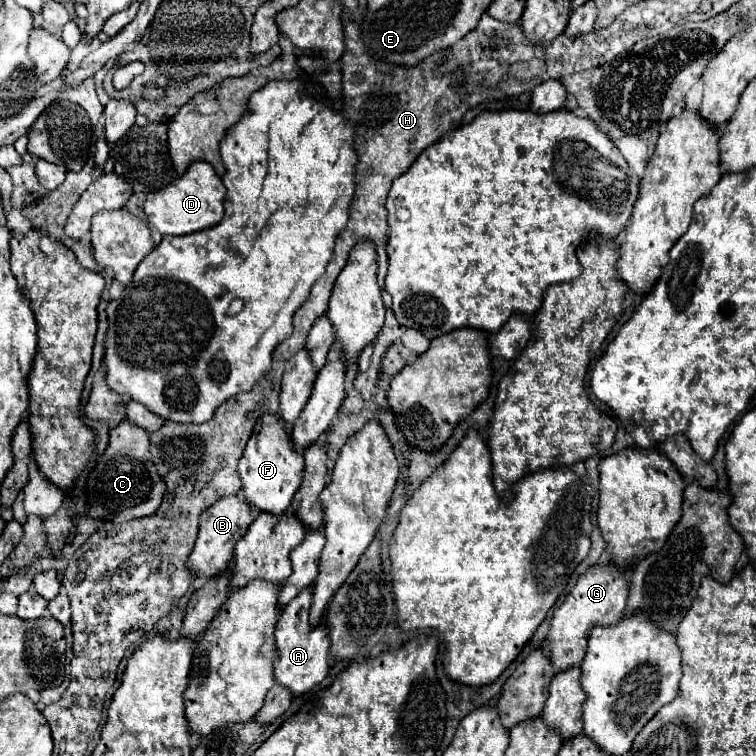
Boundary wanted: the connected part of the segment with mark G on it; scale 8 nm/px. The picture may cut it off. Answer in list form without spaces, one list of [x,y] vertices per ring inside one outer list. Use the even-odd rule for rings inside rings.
[[[590,566],[584,576],[578,578],[572,592],[566,596],[564,604],[554,612],[548,646],[550,646],[550,662],[556,672],[564,672],[572,666],[578,666],[580,654],[586,654],[586,640],[594,626],[616,626],[622,618],[624,606],[628,600],[628,582],[620,570],[614,566]]]

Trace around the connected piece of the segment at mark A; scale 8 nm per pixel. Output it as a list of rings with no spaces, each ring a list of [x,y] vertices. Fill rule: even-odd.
[[[312,588],[302,590],[280,614],[276,624],[276,662],[274,662],[274,678],[280,686],[288,688],[292,696],[302,696],[316,688],[328,676],[328,634],[324,634],[324,620],[320,626],[310,628],[308,624],[308,606],[312,600]]]

